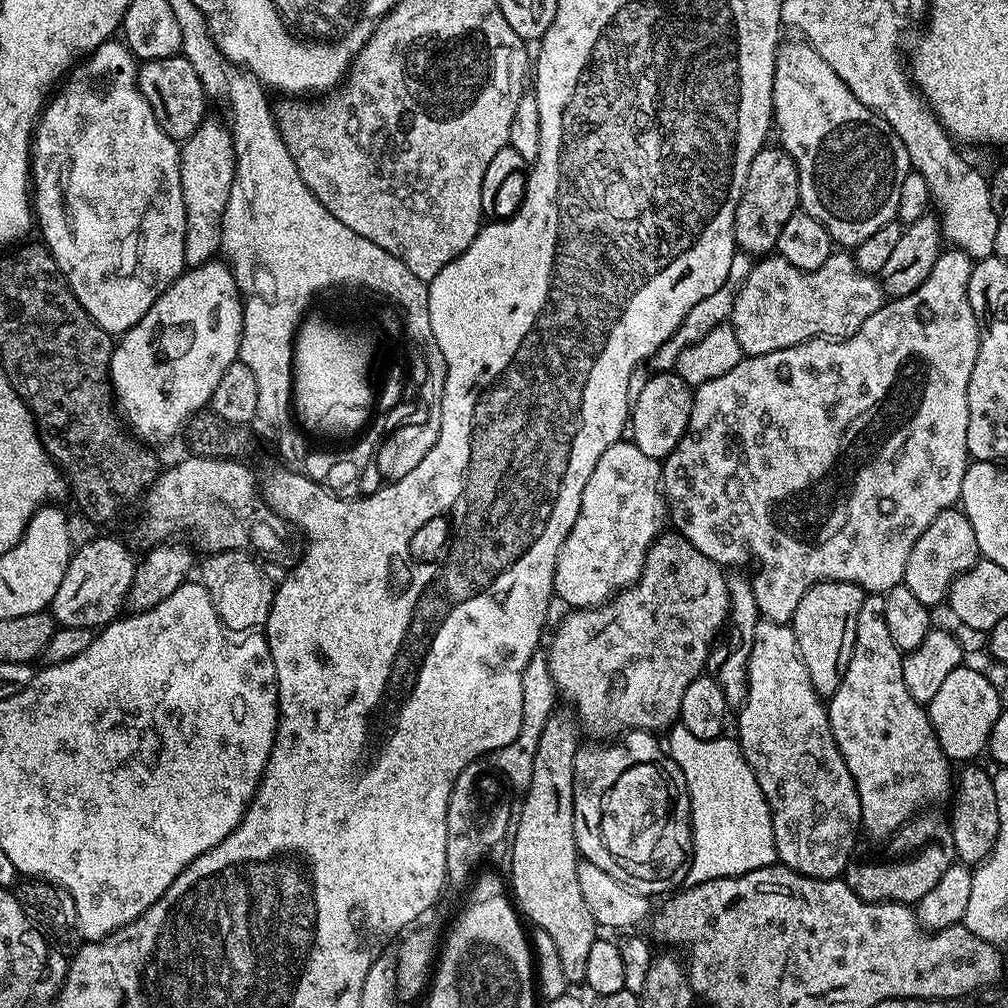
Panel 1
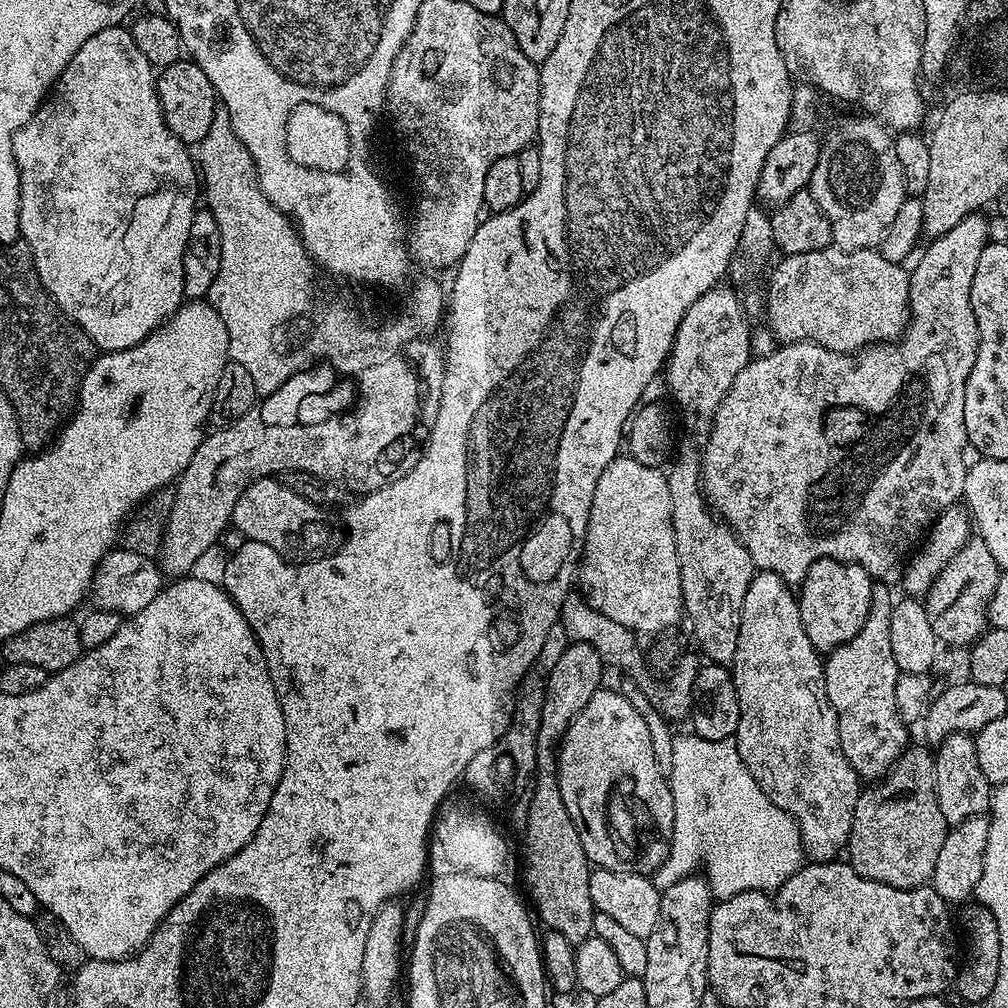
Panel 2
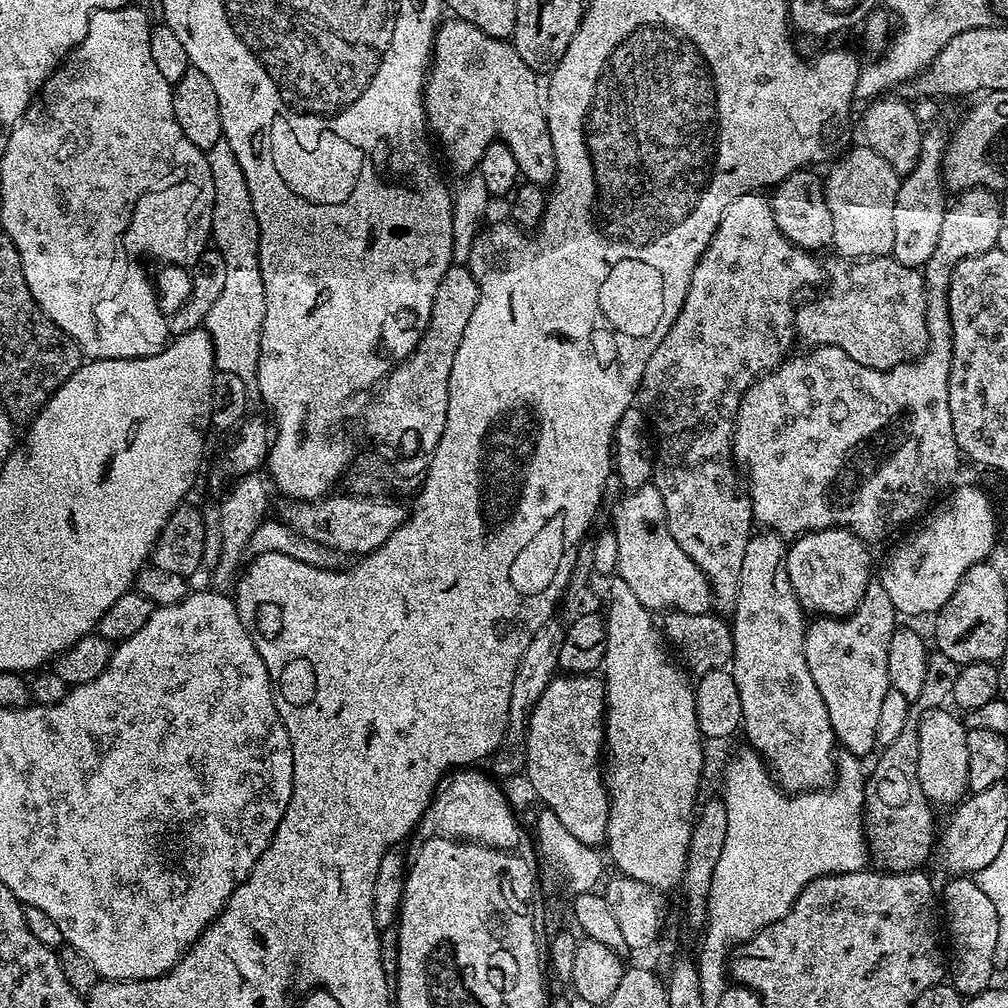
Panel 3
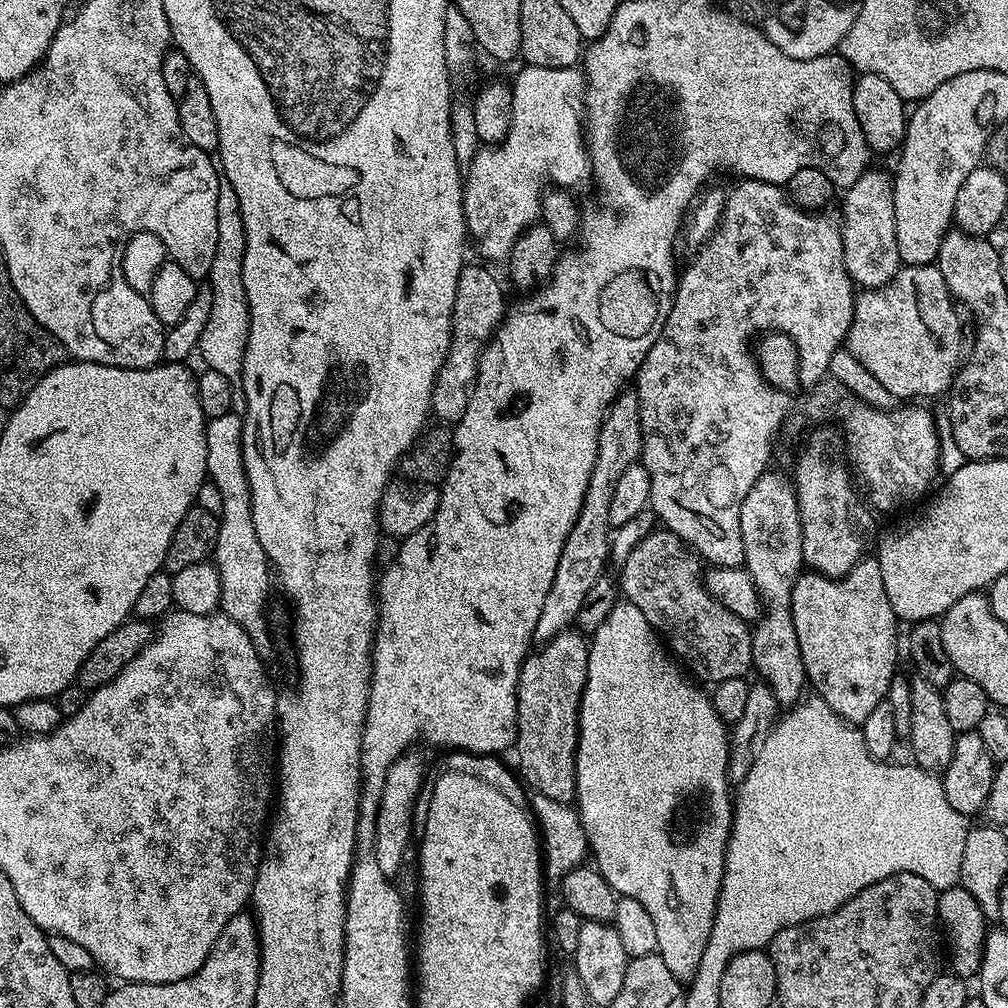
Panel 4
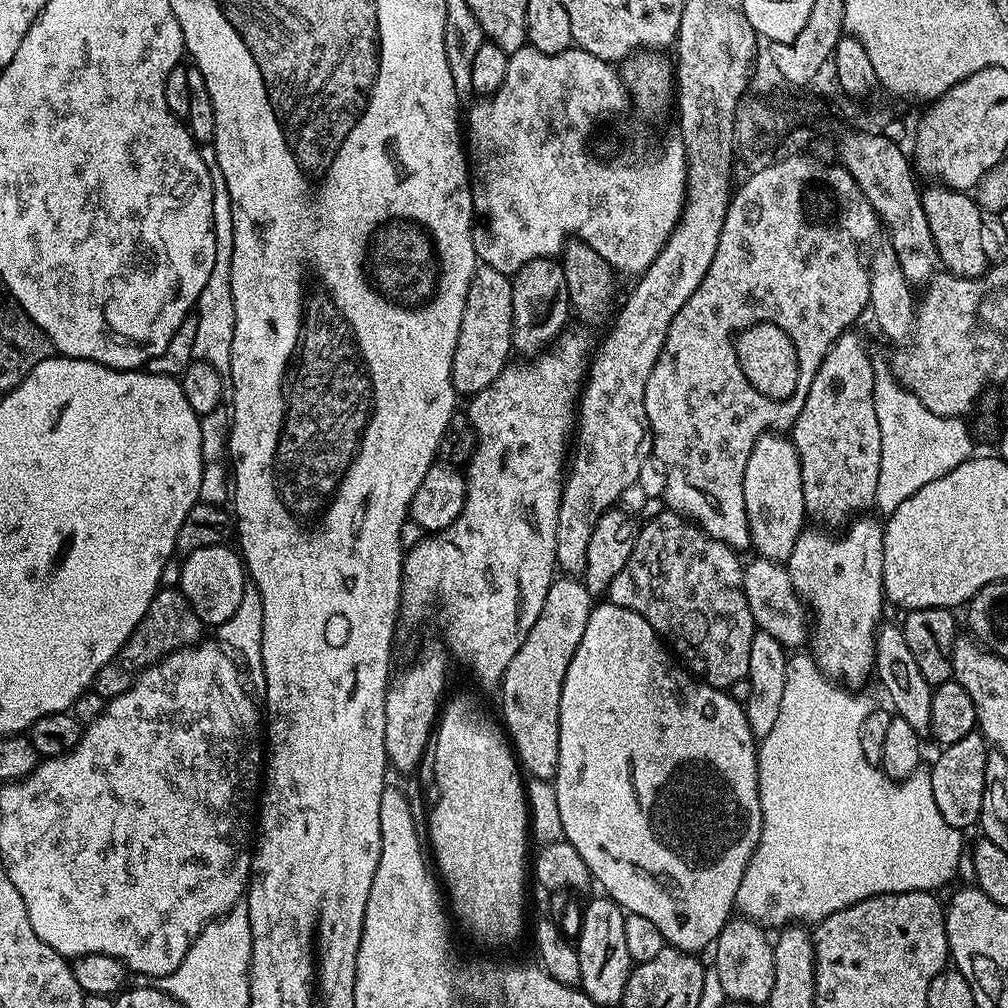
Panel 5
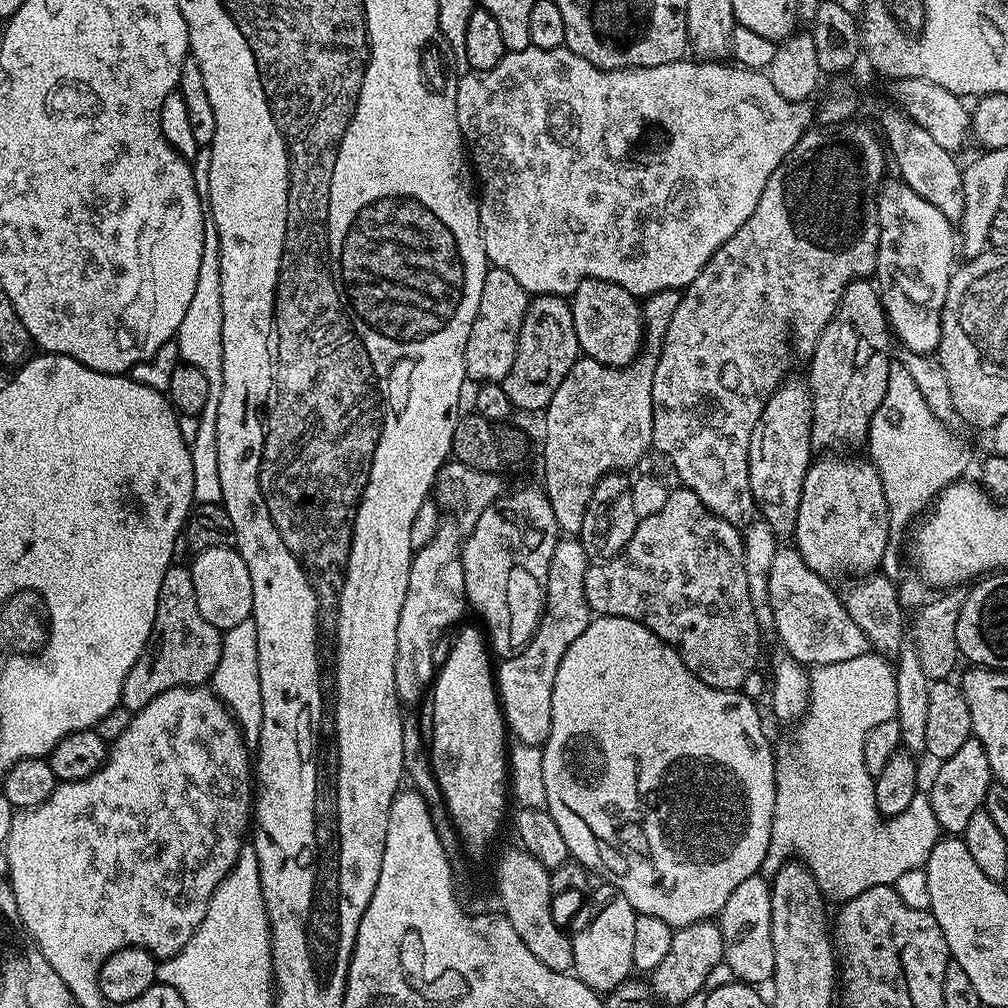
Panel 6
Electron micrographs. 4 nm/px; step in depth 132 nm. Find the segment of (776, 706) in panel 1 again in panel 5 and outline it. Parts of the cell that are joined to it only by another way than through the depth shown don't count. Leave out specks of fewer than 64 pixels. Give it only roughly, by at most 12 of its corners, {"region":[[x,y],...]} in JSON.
{"region":[[766,432],[742,490],[755,555],[786,562],[806,527],[800,455]]}

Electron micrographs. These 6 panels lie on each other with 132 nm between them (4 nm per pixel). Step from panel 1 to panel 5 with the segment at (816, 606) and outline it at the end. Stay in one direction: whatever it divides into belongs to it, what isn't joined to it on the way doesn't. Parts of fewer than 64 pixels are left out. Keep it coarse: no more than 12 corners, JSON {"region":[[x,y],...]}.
{"region":[[843,332],[790,429],[807,519],[876,502],[871,360]]}

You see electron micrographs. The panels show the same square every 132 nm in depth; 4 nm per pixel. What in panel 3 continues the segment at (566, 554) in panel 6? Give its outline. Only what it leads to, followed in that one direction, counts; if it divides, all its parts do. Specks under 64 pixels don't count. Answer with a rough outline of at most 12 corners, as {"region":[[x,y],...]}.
{"region":[[558,674],[522,772],[579,842],[608,838],[606,693]]}

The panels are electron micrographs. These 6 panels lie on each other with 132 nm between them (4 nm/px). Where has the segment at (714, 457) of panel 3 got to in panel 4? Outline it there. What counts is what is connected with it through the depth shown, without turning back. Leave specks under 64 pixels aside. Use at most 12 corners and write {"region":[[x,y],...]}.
{"region":[[741,179],[634,377],[657,521],[743,565],[742,502],[857,298],[837,221]]}

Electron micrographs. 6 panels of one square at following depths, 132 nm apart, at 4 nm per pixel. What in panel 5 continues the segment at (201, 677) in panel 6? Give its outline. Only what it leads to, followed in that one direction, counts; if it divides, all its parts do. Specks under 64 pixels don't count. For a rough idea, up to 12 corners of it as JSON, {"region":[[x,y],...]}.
{"region":[[175,587],[96,675],[94,691],[126,694],[152,664],[201,643],[202,625]]}

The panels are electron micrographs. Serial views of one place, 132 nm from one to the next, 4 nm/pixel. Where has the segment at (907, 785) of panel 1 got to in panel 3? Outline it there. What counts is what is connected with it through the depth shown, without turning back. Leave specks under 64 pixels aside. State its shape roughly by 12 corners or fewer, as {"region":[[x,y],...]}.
{"region":[[879,578],[804,630],[806,666],[847,755],[877,747],[898,627]]}

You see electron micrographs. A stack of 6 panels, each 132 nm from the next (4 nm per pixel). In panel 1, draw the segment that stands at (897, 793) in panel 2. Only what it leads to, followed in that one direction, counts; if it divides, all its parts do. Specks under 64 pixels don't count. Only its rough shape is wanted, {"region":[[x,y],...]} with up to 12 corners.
{"region":[[920,814],[842,879],[866,902],[915,906],[957,863],[947,819]]}

